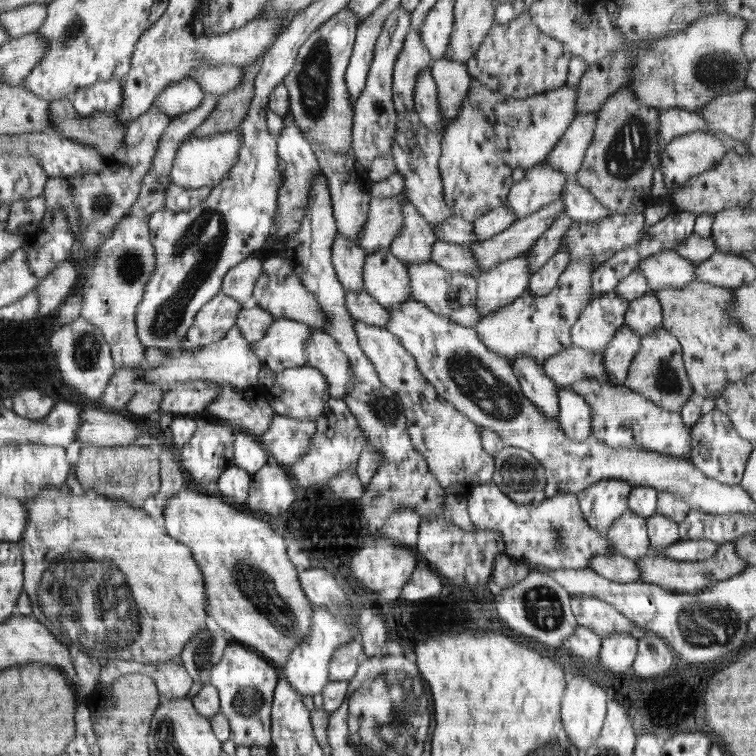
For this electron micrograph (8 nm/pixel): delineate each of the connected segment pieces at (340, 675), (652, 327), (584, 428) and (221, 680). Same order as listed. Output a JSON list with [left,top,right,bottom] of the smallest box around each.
[[328,641,364,682],[625,291,664,339],[558,385,593,442],[208,642,277,747]]

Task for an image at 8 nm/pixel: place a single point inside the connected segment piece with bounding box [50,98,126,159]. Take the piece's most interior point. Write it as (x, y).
(103, 131)

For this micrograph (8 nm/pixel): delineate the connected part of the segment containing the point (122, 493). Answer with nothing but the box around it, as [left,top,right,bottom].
[74,444,160,508]

